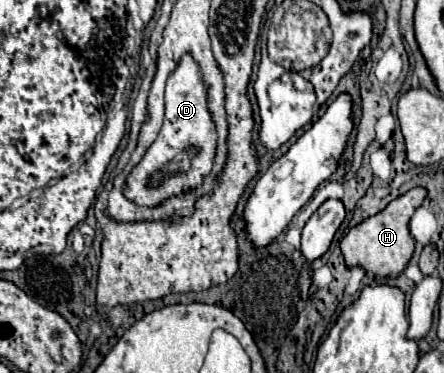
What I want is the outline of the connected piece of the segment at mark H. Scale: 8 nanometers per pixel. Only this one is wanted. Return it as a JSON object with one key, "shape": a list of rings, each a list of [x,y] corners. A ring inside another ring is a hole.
{"shape":[[[411,189],[405,195],[401,195],[399,199],[391,201],[375,217],[369,217],[361,225],[353,227],[341,241],[341,253],[345,257],[345,265],[349,269],[363,267],[367,273],[371,273],[377,279],[399,277],[405,271],[405,267],[413,255],[413,247],[415,247],[415,241],[409,235],[409,219],[415,213],[415,209],[421,207],[425,195],[427,195],[425,189]]]}

